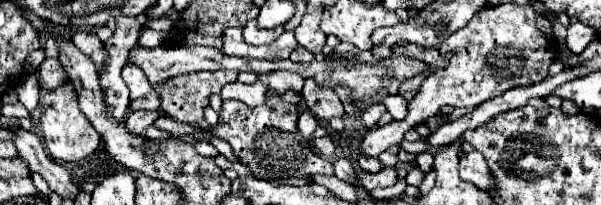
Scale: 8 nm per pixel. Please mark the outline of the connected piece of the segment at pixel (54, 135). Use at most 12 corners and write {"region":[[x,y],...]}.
{"region":[[70,82],[40,100],[44,144],[54,160],[98,150]]}

